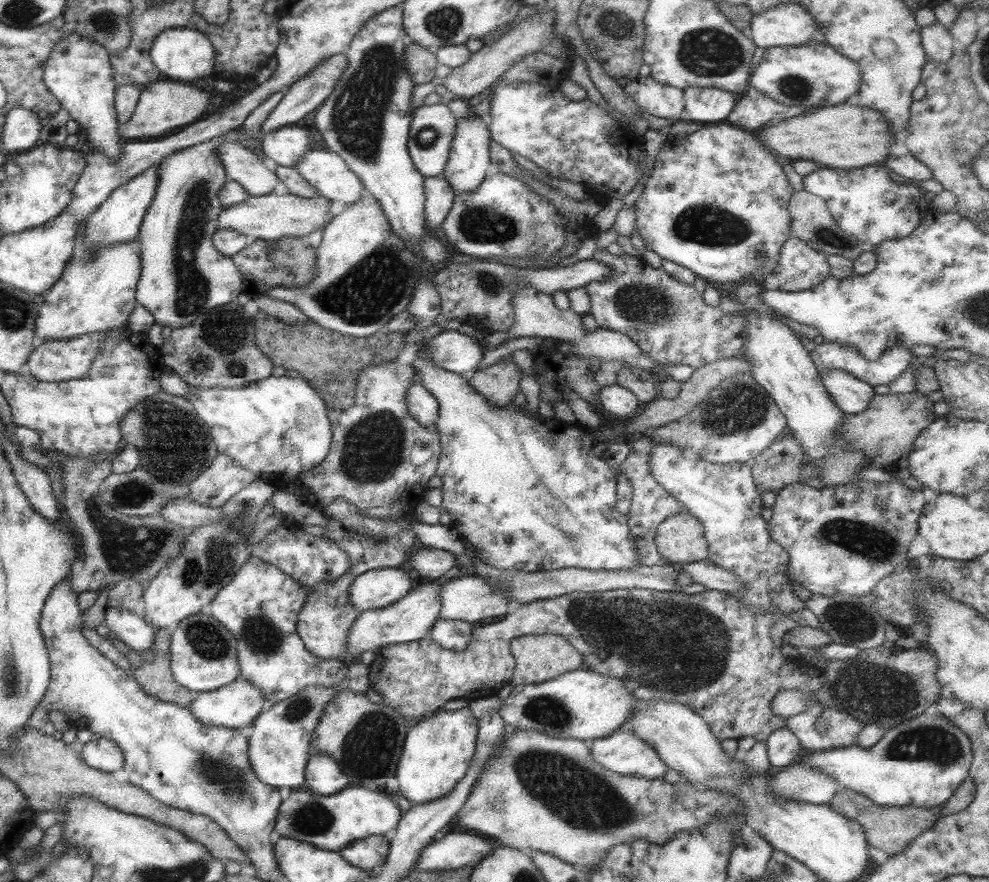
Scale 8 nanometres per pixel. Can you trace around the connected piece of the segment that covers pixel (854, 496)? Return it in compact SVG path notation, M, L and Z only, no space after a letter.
M900 480L892 482L878 483L874 481L861 481L858 484L852 484L852 486L836 486L836 488L825 487L823 489L817 489L810 487L804 483L794 483L788 485L778 492L776 492L776 501L771 506L771 519L767 522L768 532L773 542L776 542L781 548L784 548L788 552L788 576L792 580L792 583L800 584L802 588L806 588L808 592L812 594L828 596L836 593L847 594L850 596L861 597L870 595L872 589L892 572L899 570L908 560L908 552L911 550L911 543L916 536L918 521L926 505L924 500L924 494L922 490L913 490L906 487Z

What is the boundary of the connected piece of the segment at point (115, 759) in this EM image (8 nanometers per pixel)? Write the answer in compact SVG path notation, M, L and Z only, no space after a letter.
M100 738L99 741L90 741L76 746L81 758L87 766L104 773L112 773L123 768L124 756L116 743Z

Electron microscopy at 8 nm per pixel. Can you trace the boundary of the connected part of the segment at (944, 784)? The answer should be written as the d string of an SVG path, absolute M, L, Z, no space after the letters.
M924 712L914 718L908 720L908 722L903 722L896 725L892 730L888 730L882 735L882 739L876 742L872 747L858 747L852 745L846 748L833 749L821 752L812 752L808 754L806 758L800 760L800 764L803 766L812 766L821 772L824 772L827 776L830 776L839 787L844 787L845 789L850 789L858 794L863 794L866 798L872 800L878 806L888 806L888 807L906 807L912 806L914 808L924 808L937 811L941 806L943 806L947 800L952 797L955 790L960 787L969 778L969 769L971 768L973 762L973 751L971 747L971 741L968 736L964 734L959 728L956 728L948 719L940 716L934 712Z

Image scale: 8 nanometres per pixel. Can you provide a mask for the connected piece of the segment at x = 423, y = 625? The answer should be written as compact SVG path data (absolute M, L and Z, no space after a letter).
M442 581L422 583L418 588L412 589L406 596L387 607L361 613L361 616L356 619L356 622L353 622L350 632L348 632L346 652L344 652L343 658L347 654L360 656L366 651L376 652L386 645L423 639L439 619L440 608L442 608L442 601L440 601L440 585L442 585Z

